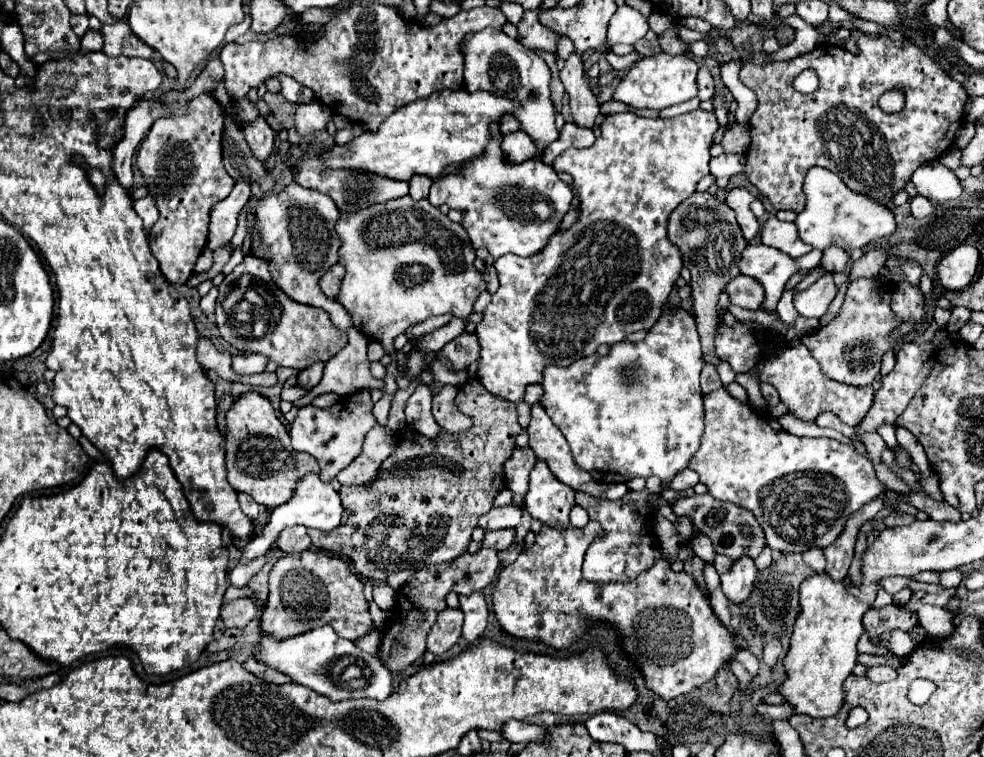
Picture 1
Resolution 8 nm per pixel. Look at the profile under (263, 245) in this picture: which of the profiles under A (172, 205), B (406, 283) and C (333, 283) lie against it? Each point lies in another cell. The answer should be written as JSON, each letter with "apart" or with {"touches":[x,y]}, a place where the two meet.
{"A":"apart","B":{"touches":[339,236]},"C":{"touches":[320,286]}}

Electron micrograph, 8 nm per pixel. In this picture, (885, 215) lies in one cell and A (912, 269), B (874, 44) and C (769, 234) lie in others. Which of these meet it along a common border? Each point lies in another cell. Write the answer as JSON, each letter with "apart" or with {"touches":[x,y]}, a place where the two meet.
{"A":"apart","B":{"touches":[842,181]},"C":{"touches":[800,237]}}

